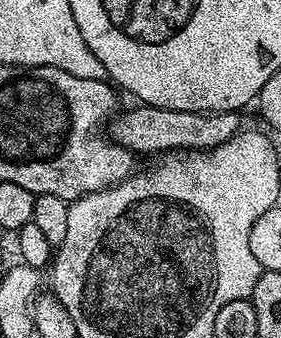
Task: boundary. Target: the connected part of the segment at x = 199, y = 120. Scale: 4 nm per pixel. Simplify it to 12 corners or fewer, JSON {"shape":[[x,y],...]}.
{"shape":[[135,105],[108,122],[139,157],[211,151],[238,135],[238,111]]}

